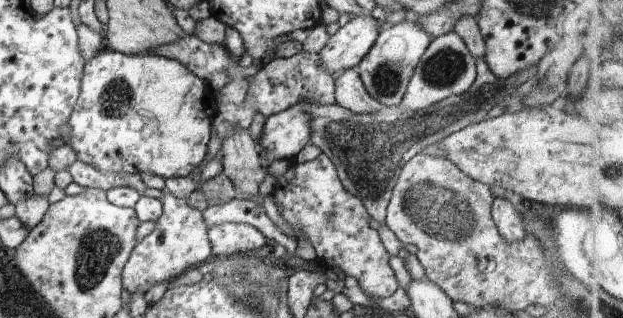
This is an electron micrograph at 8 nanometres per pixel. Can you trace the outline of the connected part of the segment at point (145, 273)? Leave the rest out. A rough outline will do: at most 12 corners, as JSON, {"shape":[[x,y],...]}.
{"shape":[[166,189],[122,270],[145,294],[212,259],[203,212]]}

